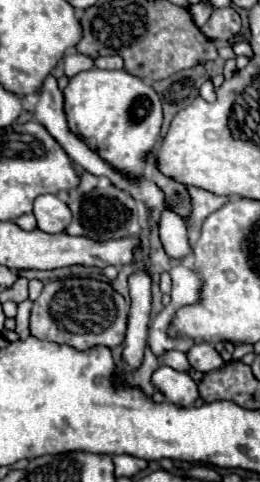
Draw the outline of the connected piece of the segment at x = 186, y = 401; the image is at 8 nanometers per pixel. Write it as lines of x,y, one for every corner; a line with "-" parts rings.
159,366
153,374
153,384
165,394
165,398
177,406
191,406
197,398
197,384
187,372
177,372
167,366

